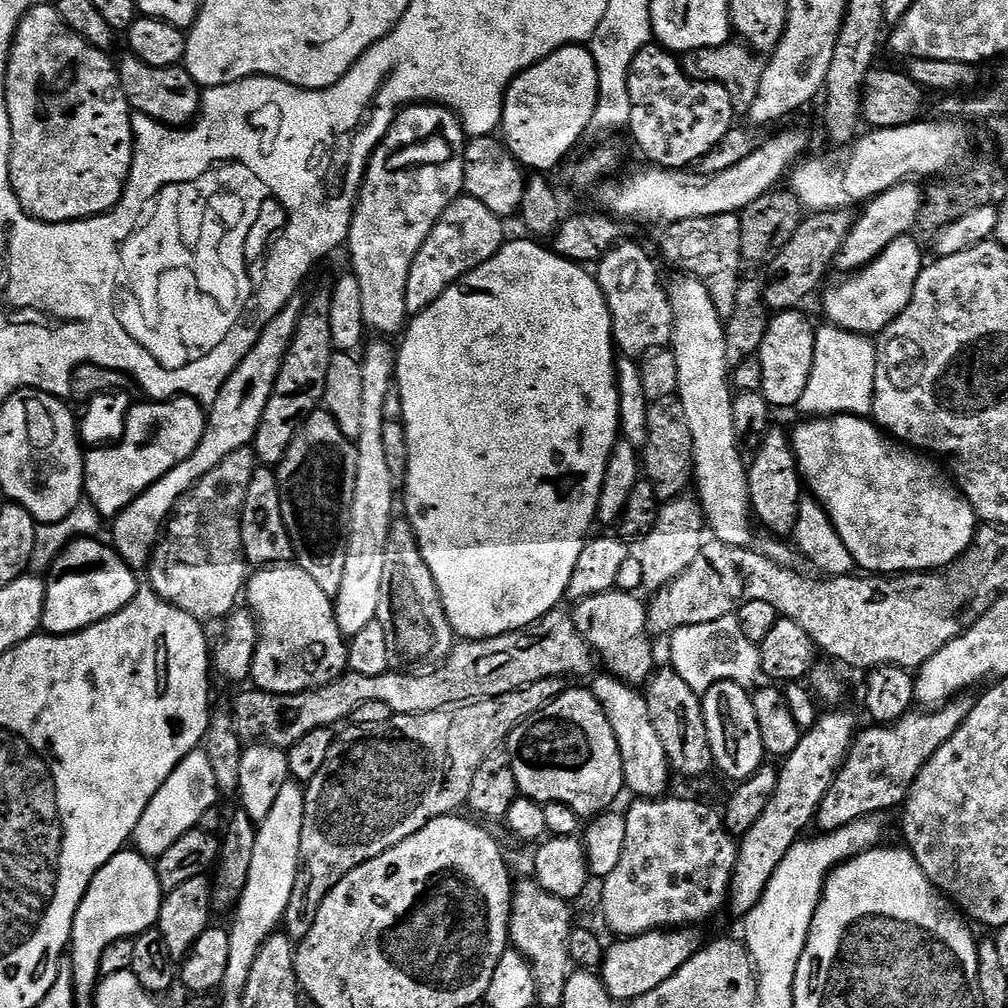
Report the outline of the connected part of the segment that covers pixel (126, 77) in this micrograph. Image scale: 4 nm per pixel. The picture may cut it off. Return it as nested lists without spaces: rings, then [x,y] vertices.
[[[124,54],[118,60],[118,71],[120,85],[133,113],[149,116],[151,120],[169,126],[187,126],[200,115],[202,89],[194,82],[194,78],[190,78],[184,67],[155,68],[146,66],[146,62],[134,55]]]

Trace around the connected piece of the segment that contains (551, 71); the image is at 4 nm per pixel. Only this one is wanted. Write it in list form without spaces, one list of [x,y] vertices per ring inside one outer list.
[[[568,44],[512,79],[504,94],[504,113],[500,115],[500,128],[504,132],[502,143],[525,169],[548,174],[551,168],[558,167],[567,158],[568,151],[583,138],[584,131],[589,131],[597,102],[598,70],[591,50],[584,44]]]

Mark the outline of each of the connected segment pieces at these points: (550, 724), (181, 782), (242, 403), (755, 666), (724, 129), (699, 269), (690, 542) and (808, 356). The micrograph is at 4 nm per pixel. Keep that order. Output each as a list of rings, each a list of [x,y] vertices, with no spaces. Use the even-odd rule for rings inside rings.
[[[569,687],[538,714],[526,718],[508,735],[506,751],[519,795],[542,805],[565,804],[581,818],[609,811],[626,788],[618,738],[587,687]]]
[[[197,750],[182,758],[182,762],[162,782],[158,794],[150,798],[146,810],[142,810],[142,818],[138,818],[138,826],[132,832],[131,843],[135,851],[141,856],[159,858],[178,842],[188,831],[195,829],[200,819],[216,804],[216,799],[221,799],[220,787],[216,785],[214,769],[203,750]]]
[[[292,299],[286,307],[262,330],[258,342],[242,358],[242,362],[226,378],[218,398],[210,406],[206,416],[204,433],[190,458],[186,458],[174,470],[170,470],[158,482],[154,482],[141,496],[136,496],[130,506],[126,506],[111,521],[112,540],[120,557],[134,570],[147,569],[152,558],[152,552],[162,535],[162,529],[167,525],[172,507],[180,501],[183,495],[194,487],[210,470],[236,450],[249,447],[255,441],[256,431],[262,422],[262,410],[266,410],[266,402],[274,390],[274,382],[278,378],[280,368],[284,365],[284,356],[288,353],[290,342],[294,338],[294,330],[300,321],[302,304],[299,299]]]
[[[729,614],[718,618],[718,622],[702,622],[702,626],[686,626],[671,633],[671,667],[698,694],[711,690],[718,682],[734,682],[752,686],[756,676],[761,675],[760,654],[757,645],[751,644],[742,634],[740,623],[735,615]]]
[[[652,42],[647,47],[641,49],[639,54],[634,58],[633,64],[629,68],[629,94],[630,94],[630,118],[627,127],[632,130],[632,136],[636,139],[636,144],[640,147],[640,152],[645,156],[649,165],[657,168],[667,168],[669,170],[684,170],[689,166],[687,164],[695,165],[703,156],[710,154],[710,150],[720,147],[722,138],[726,135],[729,130],[734,127],[734,109],[732,106],[732,99],[730,94],[726,90],[726,86],[721,84],[715,84],[713,80],[693,80],[692,77],[688,76],[684,72],[684,65],[673,53],[669,52],[668,49],[660,47],[659,44]]]
[[[739,215],[718,216],[710,220],[679,220],[667,229],[668,237],[664,240],[664,256],[679,271],[684,274],[691,274],[704,281],[712,291],[712,301],[716,304],[716,309],[722,314],[732,311],[732,301],[734,299],[733,289],[737,287],[738,275],[732,267],[736,263],[741,263],[740,254],[740,218]]]
[[[677,498],[661,503],[653,528],[638,540],[640,549],[635,549],[634,557],[641,563],[640,583],[645,589],[649,588],[649,593],[655,594],[674,582],[674,578],[694,562],[698,550],[706,542],[704,508],[699,499],[688,499]]]
[[[800,310],[775,313],[769,319],[768,329],[758,353],[762,362],[762,395],[773,409],[795,409],[802,398],[802,390],[806,390],[806,382],[810,382],[816,328],[802,313]]]

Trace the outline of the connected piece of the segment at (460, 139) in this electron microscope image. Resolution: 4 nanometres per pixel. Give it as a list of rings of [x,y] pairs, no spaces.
[[[409,104],[396,113],[390,130],[384,135],[380,145],[372,152],[372,157],[368,160],[368,169],[364,172],[364,180],[360,183],[360,195],[356,202],[356,208],[352,212],[352,225],[348,231],[348,239],[346,241],[346,249],[348,248],[349,254],[352,255],[350,272],[351,275],[358,278],[358,286],[362,290],[362,318],[364,319],[364,327],[369,333],[376,332],[372,334],[379,334],[384,338],[392,338],[388,336],[394,335],[396,331],[397,335],[405,327],[406,321],[410,316],[410,313],[406,310],[406,282],[410,278],[410,266],[414,262],[418,250],[422,250],[426,238],[430,238],[430,230],[434,230],[438,218],[442,218],[445,210],[464,192],[465,147],[466,133],[464,127],[451,110],[442,108],[439,104]]]

